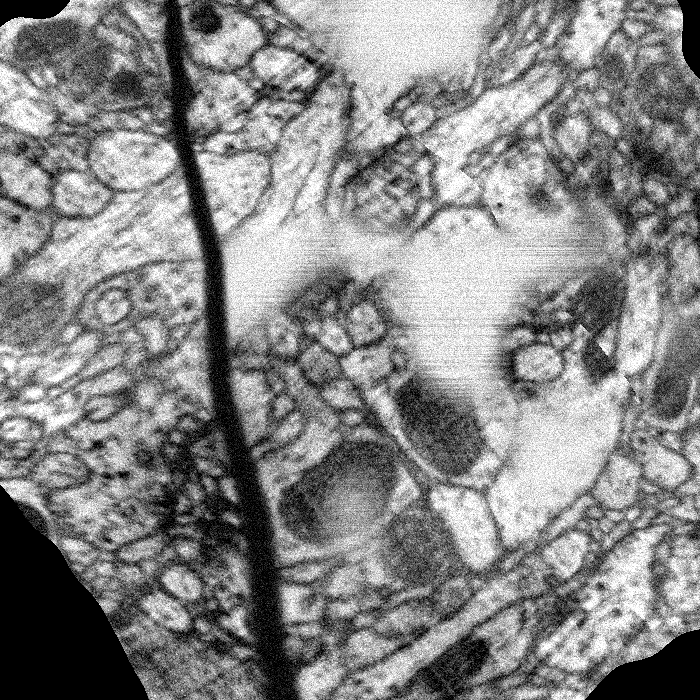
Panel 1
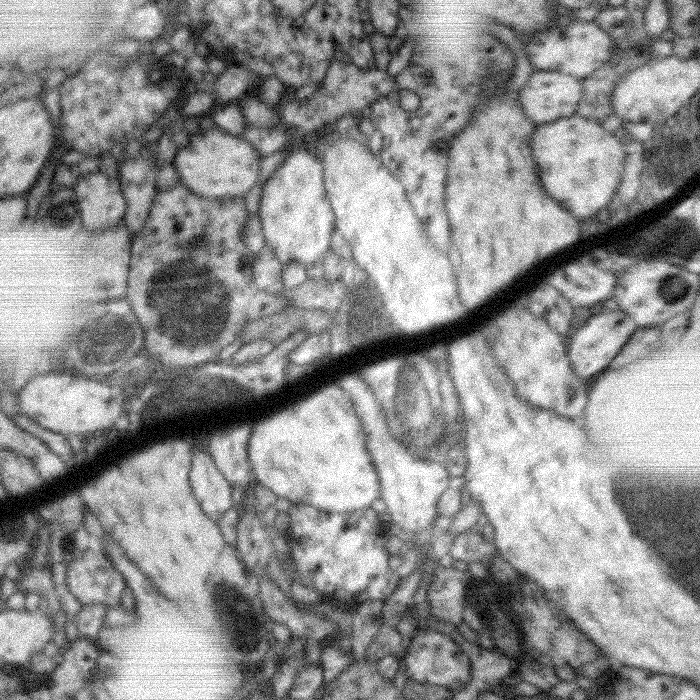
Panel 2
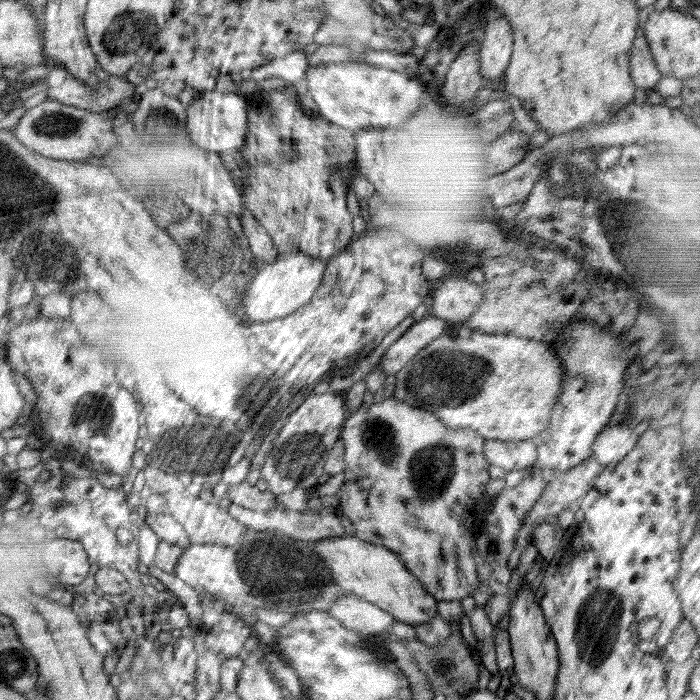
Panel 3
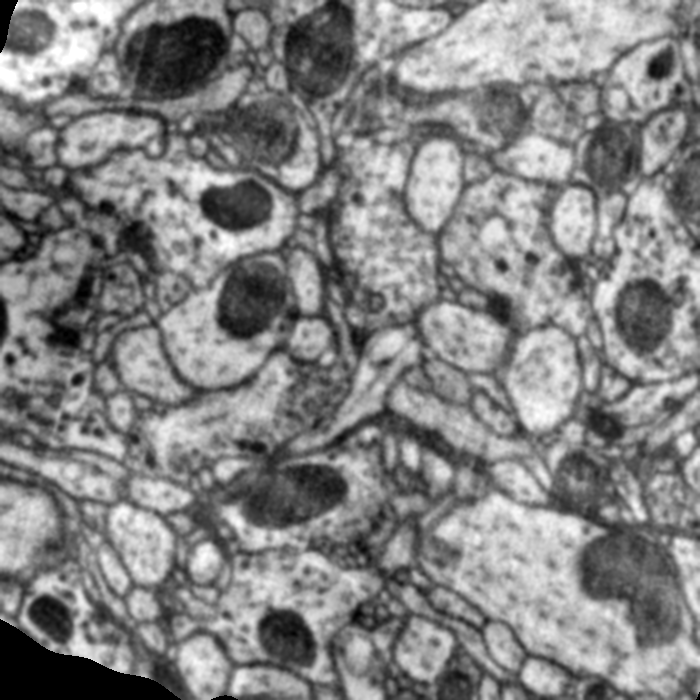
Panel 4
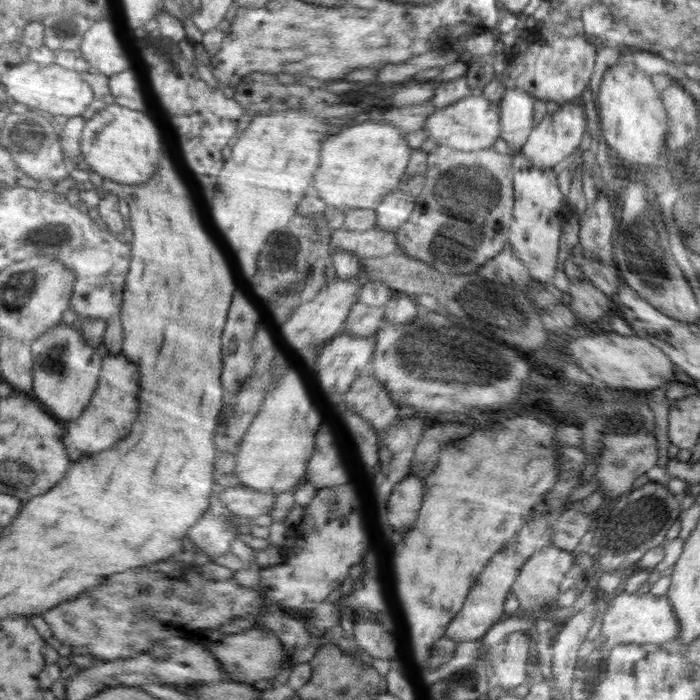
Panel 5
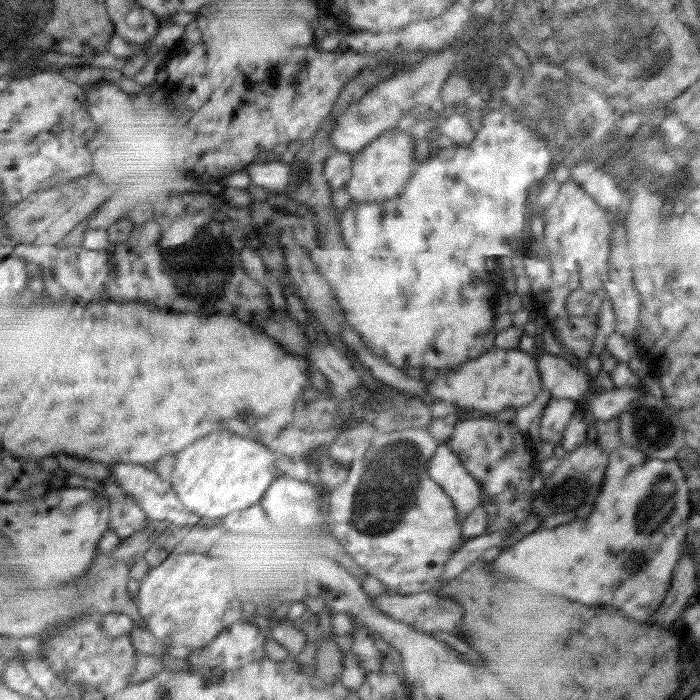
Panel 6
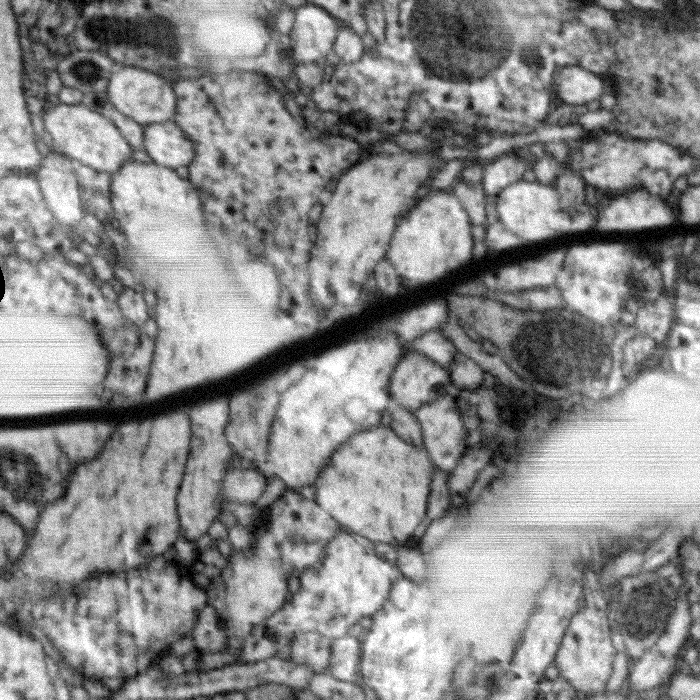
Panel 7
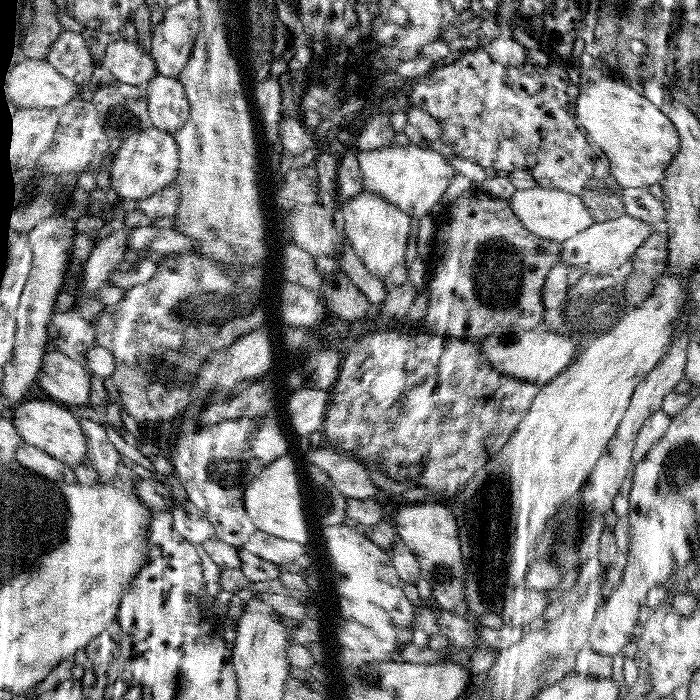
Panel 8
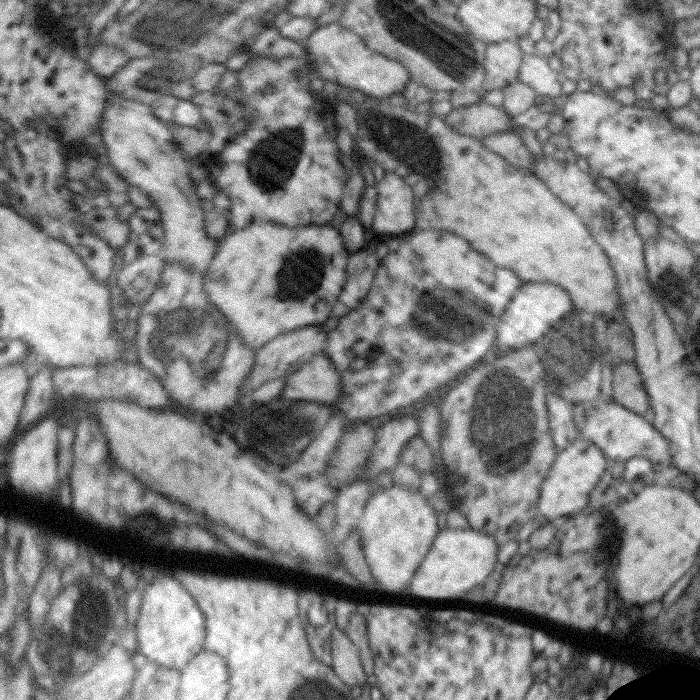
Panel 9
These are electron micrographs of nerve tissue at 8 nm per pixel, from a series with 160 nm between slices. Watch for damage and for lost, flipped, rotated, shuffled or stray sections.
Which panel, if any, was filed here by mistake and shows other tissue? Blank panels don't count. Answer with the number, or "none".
6

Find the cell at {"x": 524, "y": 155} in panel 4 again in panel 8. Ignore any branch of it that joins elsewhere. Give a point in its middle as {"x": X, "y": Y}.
{"x": 600, "y": 248}

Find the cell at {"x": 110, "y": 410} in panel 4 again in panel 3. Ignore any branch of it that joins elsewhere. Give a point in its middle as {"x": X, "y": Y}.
{"x": 614, "y": 444}

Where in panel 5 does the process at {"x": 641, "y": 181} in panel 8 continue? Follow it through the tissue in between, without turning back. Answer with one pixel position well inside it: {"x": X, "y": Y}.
{"x": 629, "y": 111}

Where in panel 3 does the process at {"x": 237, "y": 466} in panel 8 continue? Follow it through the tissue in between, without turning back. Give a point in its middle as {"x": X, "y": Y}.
{"x": 596, "y": 361}

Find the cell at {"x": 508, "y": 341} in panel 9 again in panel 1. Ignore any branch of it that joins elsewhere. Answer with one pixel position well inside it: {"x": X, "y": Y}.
{"x": 469, "y": 518}

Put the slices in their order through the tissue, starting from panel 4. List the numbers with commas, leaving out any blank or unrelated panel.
4, 3, 8, 9, 1, 2, 5, 7

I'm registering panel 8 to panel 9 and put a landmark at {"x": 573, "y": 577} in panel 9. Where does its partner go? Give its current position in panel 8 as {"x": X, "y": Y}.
{"x": 554, "y": 133}

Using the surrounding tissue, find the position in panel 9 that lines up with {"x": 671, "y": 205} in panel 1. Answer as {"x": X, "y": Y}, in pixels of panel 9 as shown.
{"x": 300, "y": 22}

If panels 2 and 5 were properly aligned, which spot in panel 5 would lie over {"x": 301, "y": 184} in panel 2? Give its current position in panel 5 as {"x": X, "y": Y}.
{"x": 338, "y": 154}

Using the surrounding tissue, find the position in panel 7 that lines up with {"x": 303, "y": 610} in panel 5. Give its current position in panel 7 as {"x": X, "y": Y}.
{"x": 246, "y": 624}

